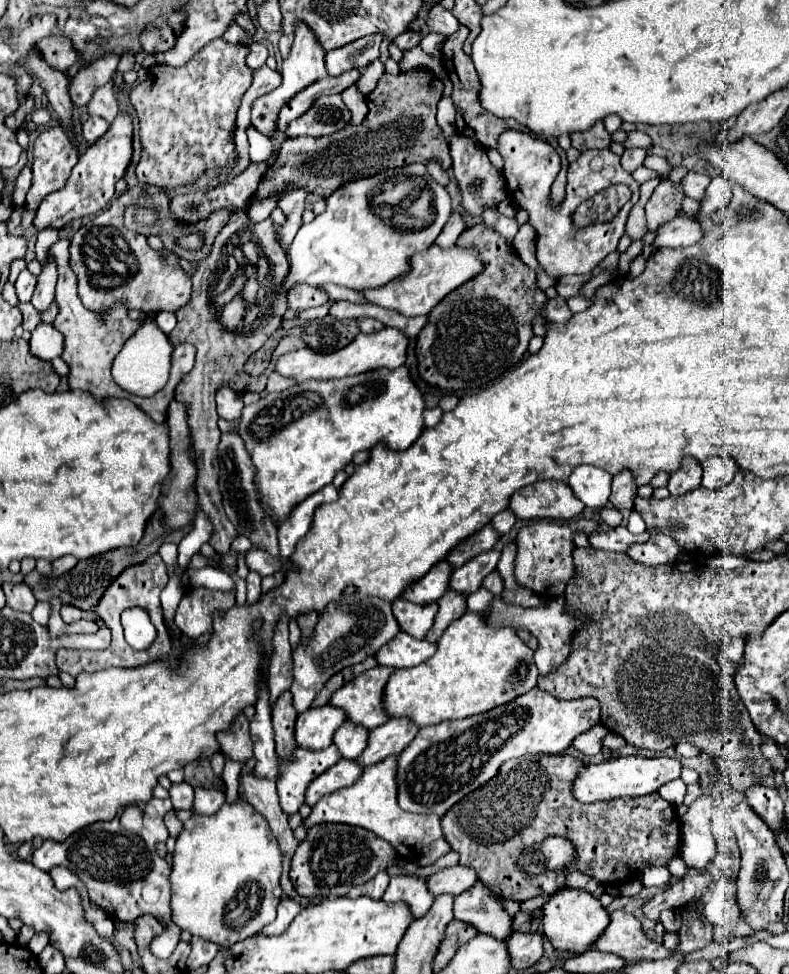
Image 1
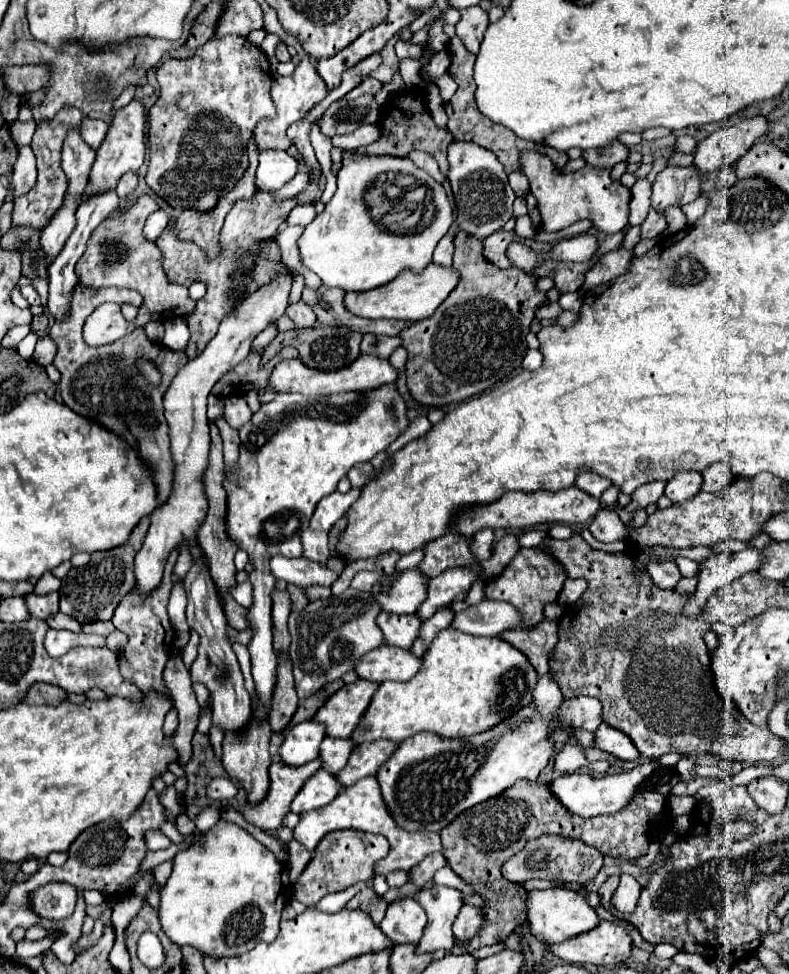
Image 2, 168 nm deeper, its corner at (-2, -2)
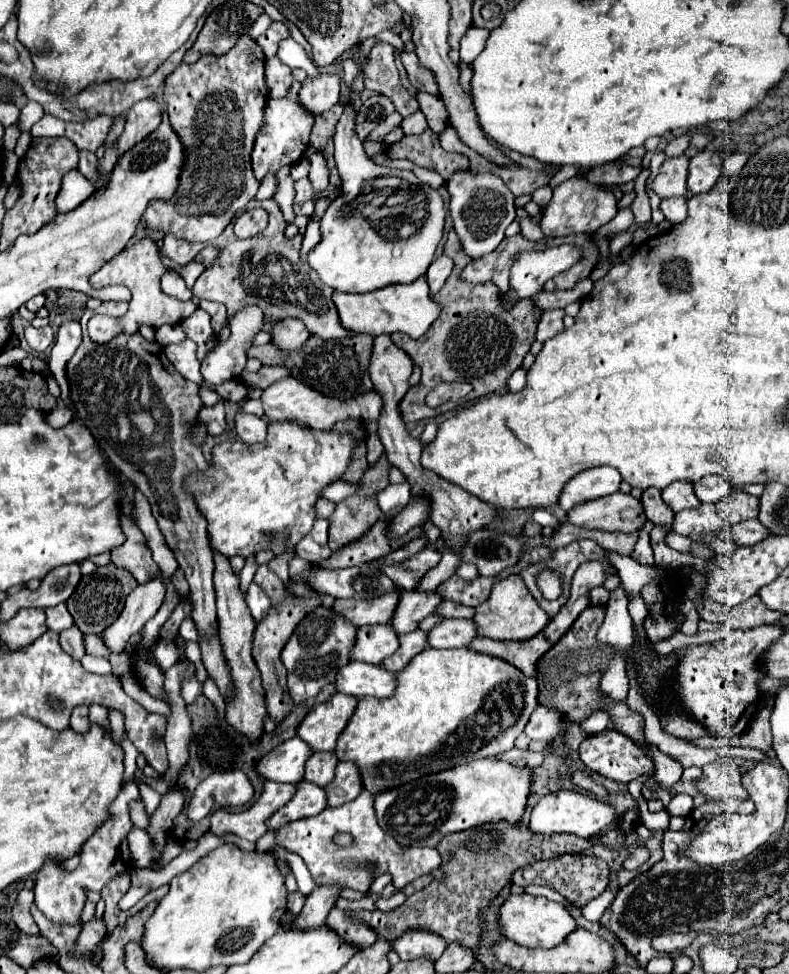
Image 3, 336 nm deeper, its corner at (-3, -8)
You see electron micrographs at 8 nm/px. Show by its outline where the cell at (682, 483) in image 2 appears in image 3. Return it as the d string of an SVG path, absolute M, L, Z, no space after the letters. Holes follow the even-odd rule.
M673 482L673 484L669 484L661 492L661 498L673 512L681 512L685 508L697 508L701 504L697 500L695 492L693 492L693 484L689 484L689 482Z

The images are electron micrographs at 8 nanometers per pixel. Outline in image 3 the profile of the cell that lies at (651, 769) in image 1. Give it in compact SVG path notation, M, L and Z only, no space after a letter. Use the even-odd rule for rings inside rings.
M561 790L561 792L553 792L543 796L531 812L531 824L529 828L537 834L575 834L579 838L591 838L595 832L603 830L605 826L611 824L615 816L615 810L605 804L595 800L589 794L581 794L581 792L571 792L571 790Z

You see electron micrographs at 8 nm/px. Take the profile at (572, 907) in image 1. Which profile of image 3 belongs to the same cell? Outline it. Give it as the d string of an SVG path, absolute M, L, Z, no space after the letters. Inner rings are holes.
M511 894L499 906L497 922L505 938L513 940L515 944L527 946L527 948L553 948L561 944L577 928L573 916L565 910L563 904L551 902L547 898L529 896L529 894Z

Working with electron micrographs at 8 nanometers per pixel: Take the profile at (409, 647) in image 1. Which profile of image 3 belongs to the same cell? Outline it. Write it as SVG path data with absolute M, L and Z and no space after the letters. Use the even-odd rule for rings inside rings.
M349 662L341 672L337 672L335 690L347 696L373 696L389 698L397 686L395 674L383 670L377 664Z

